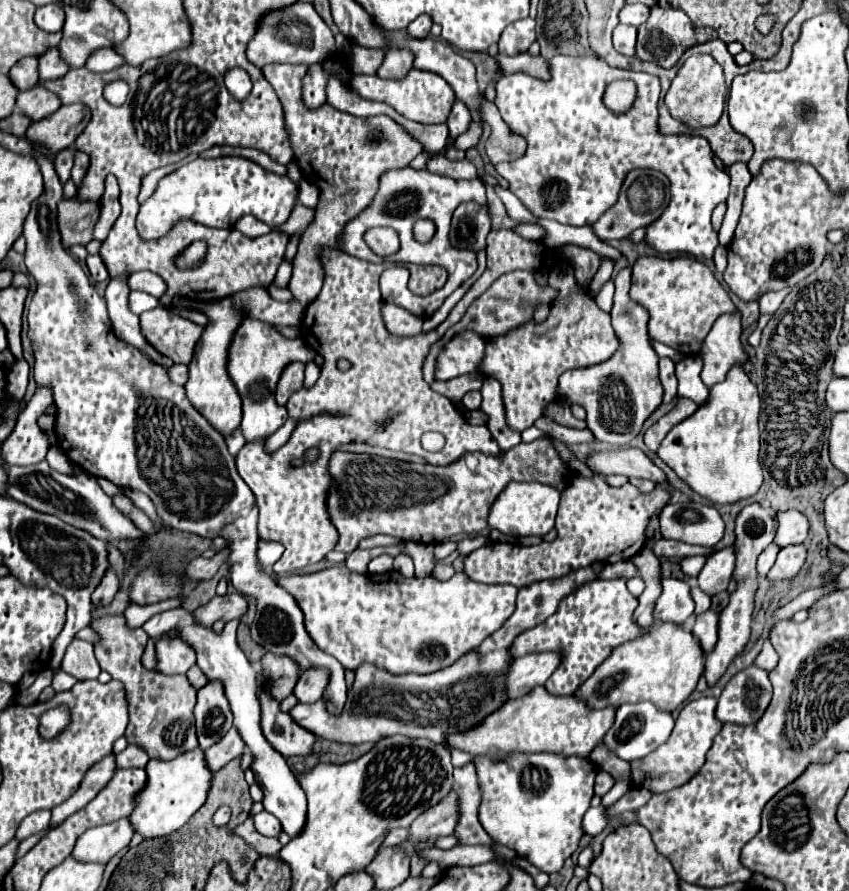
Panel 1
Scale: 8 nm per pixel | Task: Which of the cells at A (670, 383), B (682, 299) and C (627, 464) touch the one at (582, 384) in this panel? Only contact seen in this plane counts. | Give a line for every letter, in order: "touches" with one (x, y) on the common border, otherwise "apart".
A: touches (660, 380)
B: touches (638, 304)
C: touches (621, 447)

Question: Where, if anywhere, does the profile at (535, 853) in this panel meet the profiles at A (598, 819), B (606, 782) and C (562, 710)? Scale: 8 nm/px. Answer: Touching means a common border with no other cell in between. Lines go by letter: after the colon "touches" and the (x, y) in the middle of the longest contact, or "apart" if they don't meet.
A: touches (582, 819)
B: touches (594, 782)
C: touches (531, 753)

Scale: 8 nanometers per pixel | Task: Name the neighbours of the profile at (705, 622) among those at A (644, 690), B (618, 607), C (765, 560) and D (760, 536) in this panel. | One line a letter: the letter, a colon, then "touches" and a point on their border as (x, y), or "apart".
A: touches (698, 643)
B: apart
C: apart
D: touches (717, 635)

